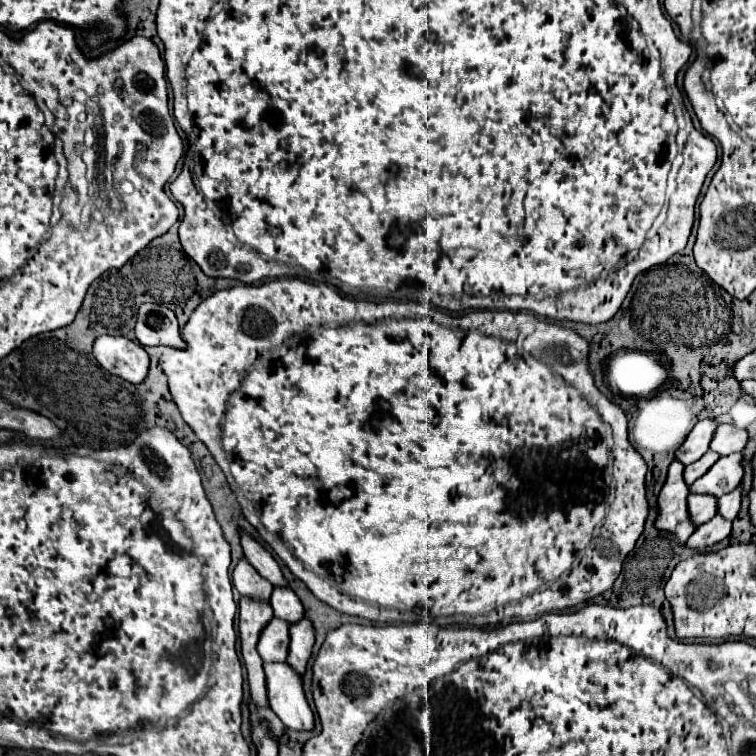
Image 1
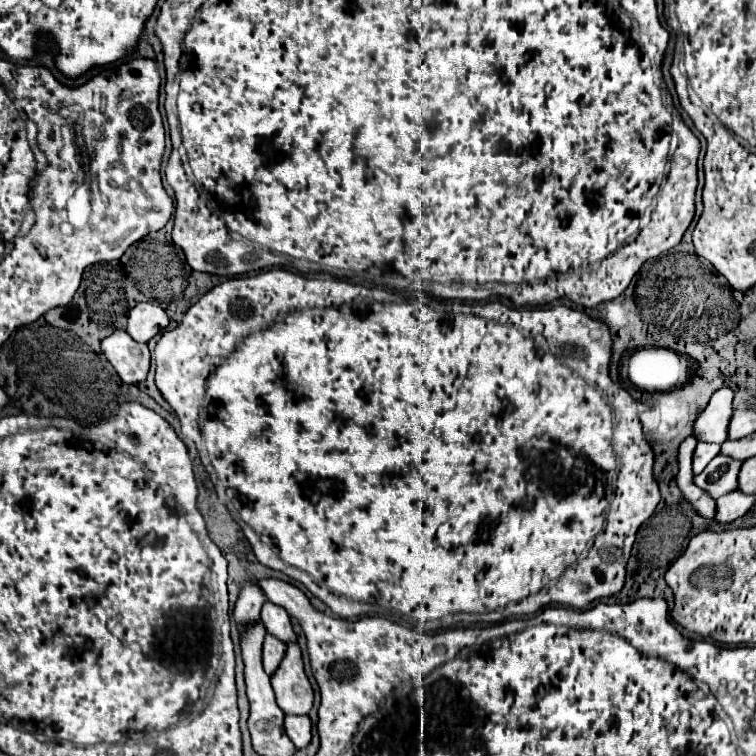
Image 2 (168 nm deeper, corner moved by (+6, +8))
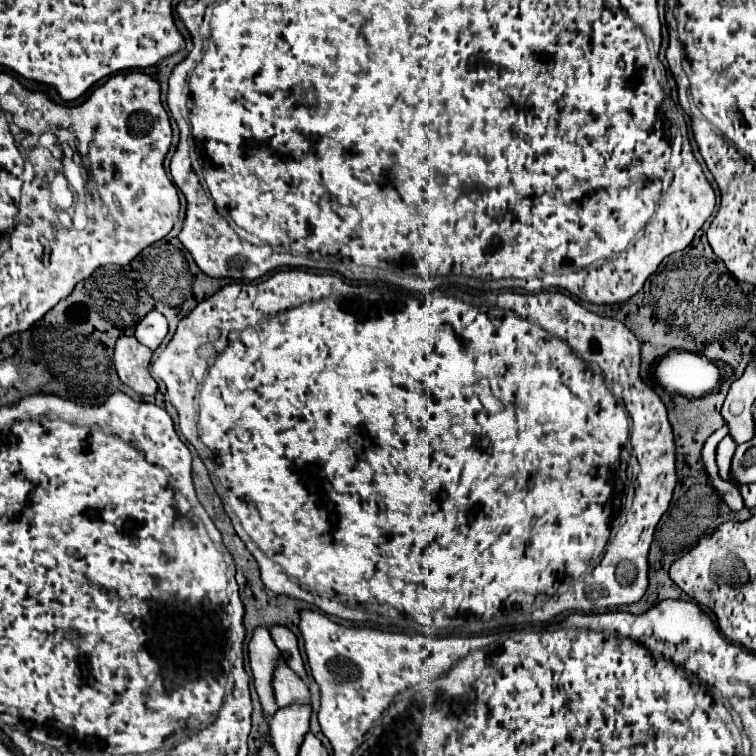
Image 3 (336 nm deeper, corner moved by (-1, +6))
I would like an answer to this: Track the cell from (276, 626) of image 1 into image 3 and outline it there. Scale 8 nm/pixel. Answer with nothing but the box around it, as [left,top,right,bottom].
[272,656,310,706]

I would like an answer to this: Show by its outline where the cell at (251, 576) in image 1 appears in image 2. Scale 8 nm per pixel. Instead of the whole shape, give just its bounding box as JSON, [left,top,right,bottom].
[233,584,265,626]

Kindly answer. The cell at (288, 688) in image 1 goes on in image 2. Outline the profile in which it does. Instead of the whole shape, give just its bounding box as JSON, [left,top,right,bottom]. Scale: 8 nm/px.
[285,716,311,750]

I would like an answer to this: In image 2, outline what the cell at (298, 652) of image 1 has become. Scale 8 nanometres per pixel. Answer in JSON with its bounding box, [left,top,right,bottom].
[271,642,313,714]

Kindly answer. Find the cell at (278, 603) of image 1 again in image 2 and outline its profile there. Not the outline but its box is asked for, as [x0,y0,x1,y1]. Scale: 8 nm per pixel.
[261,602,295,644]

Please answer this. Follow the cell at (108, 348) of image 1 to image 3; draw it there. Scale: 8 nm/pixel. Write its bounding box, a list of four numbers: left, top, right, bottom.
[114,336,158,396]

